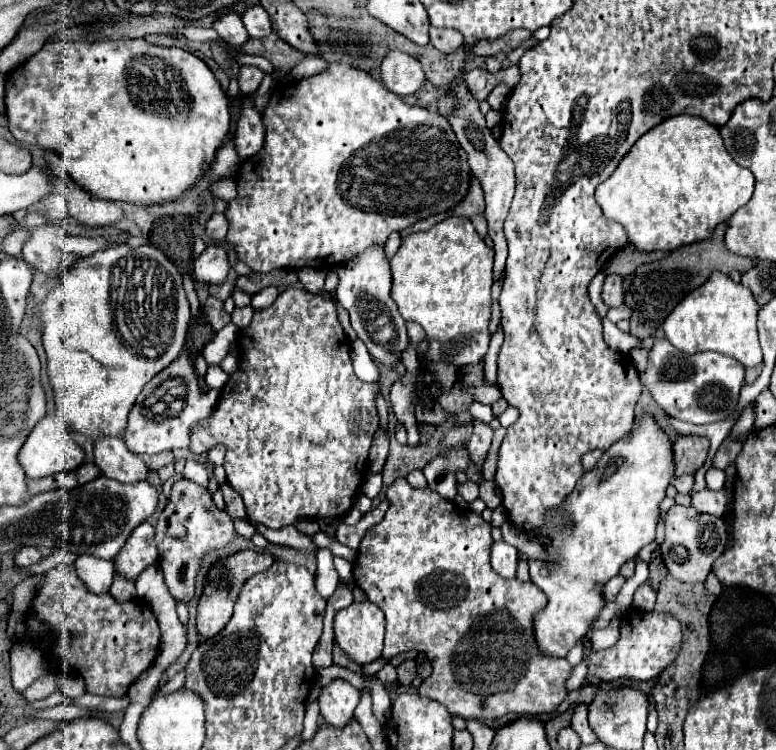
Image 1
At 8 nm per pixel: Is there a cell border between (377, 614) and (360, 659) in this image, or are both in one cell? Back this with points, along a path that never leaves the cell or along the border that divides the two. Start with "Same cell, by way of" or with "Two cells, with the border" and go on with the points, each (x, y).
Same cell, by way of (363, 632)

